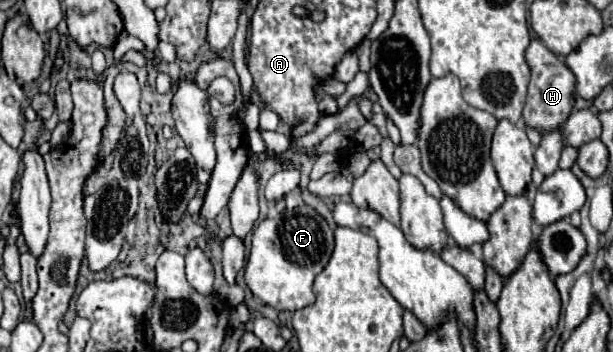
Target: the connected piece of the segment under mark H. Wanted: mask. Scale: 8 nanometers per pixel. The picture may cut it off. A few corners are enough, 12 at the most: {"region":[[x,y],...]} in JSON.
{"region":[[531,40],[523,122],[559,130],[575,98],[575,76],[541,40]]}

